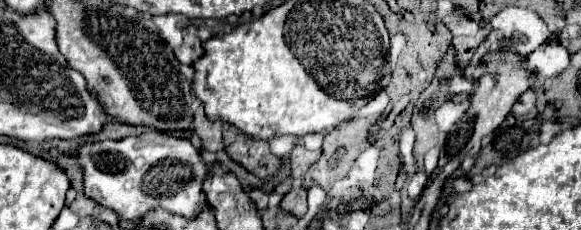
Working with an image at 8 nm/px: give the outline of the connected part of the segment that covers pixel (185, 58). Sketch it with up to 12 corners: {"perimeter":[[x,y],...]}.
{"perimeter":[[188,26],[184,44],[176,50],[182,64],[192,66],[204,54],[204,42],[196,28]]}

